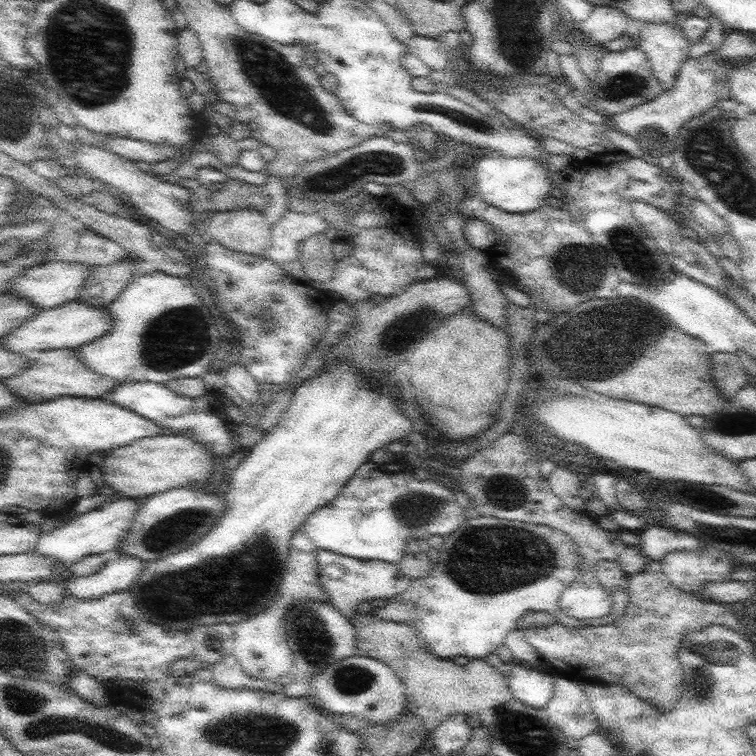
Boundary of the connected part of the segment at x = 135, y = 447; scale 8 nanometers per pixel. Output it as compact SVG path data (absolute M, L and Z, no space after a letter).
M161 434L161 436L153 436L153 438L141 438L141 440L131 442L129 446L119 446L115 450L105 452L103 454L103 462L101 462L99 468L101 468L103 482L115 490L115 496L143 500L143 498L161 494L165 490L185 488L185 486L193 486L197 482L205 482L209 478L209 474L215 470L211 456L213 456L211 450L207 450L199 442L191 440L189 436L167 436L167 434Z

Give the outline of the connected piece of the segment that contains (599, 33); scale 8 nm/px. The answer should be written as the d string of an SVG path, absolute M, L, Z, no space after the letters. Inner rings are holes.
M595 6L591 10L591 14L587 16L587 20L583 20L579 24L579 30L593 42L597 42L597 46L615 40L619 36L623 36L625 32L631 30L631 20L629 16L613 6Z

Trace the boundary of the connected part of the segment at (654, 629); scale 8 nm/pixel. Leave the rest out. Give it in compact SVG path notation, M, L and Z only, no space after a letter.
M647 562L645 568L637 574L629 574L629 602L625 608L625 614L615 620L613 624L605 626L591 626L587 624L585 628L569 628L565 624L553 624L553 626L539 626L539 628L525 628L521 630L527 644L531 644L541 662L547 662L549 666L555 668L557 674L563 678L575 680L575 682L603 682L603 684L619 684L629 688L637 698L649 702L657 710L663 710L663 714L671 712L683 692L685 686L685 676L681 662L677 658L679 646L689 632L699 632L709 626L725 626L733 632L739 632L741 636L747 638L745 628L739 624L739 618L733 614L731 606L719 604L719 602L709 602L701 596L685 594L677 586L673 586L667 578L667 574L661 570L659 562Z

